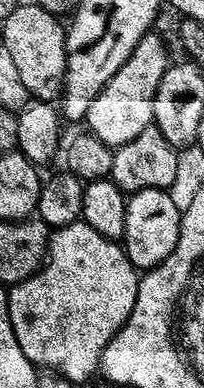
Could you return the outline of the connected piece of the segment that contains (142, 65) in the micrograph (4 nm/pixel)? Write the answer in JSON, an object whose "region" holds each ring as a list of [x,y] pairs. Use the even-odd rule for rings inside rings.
{"region":[[[157,32],[145,34],[134,48],[132,56],[91,102],[84,116],[84,121],[90,125],[90,133],[108,146],[116,148],[134,139],[143,128],[152,125],[154,98],[168,67],[167,48],[162,38]]]}

